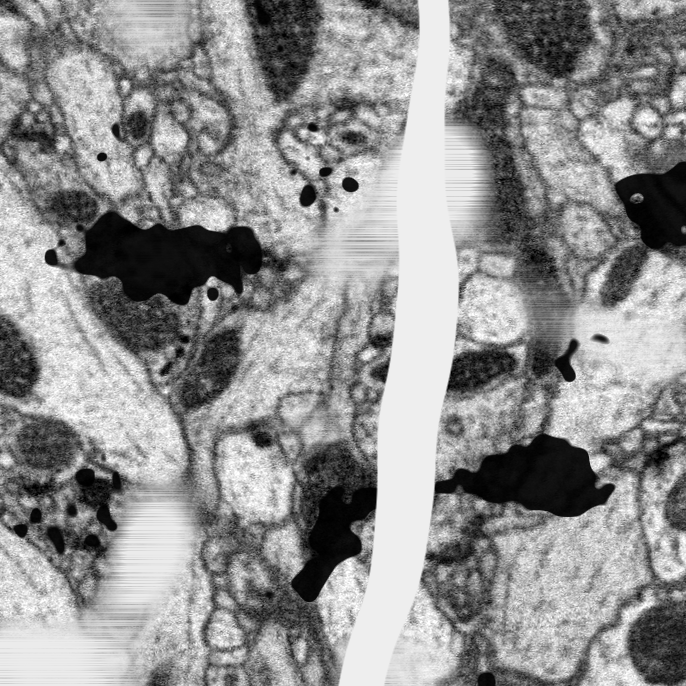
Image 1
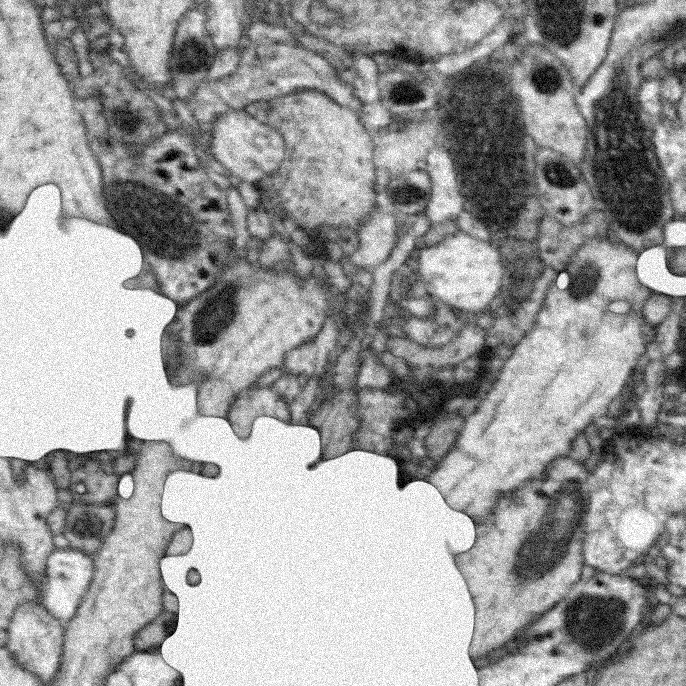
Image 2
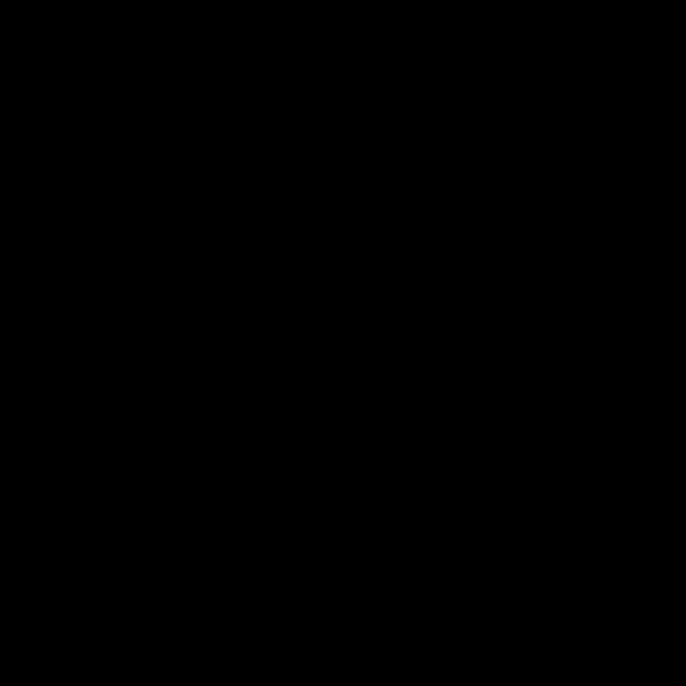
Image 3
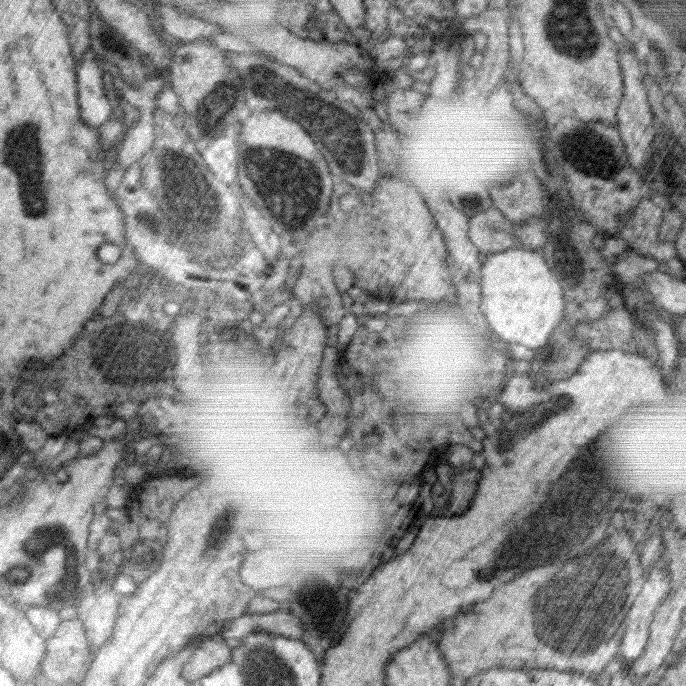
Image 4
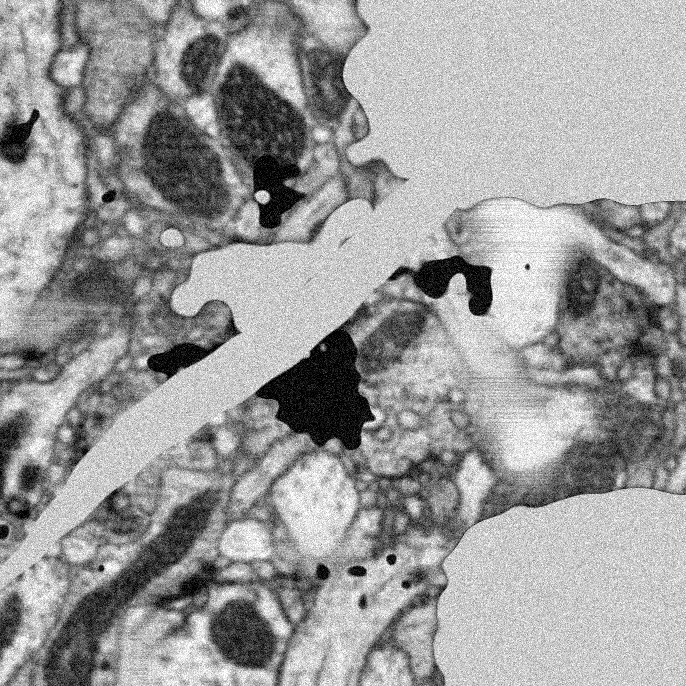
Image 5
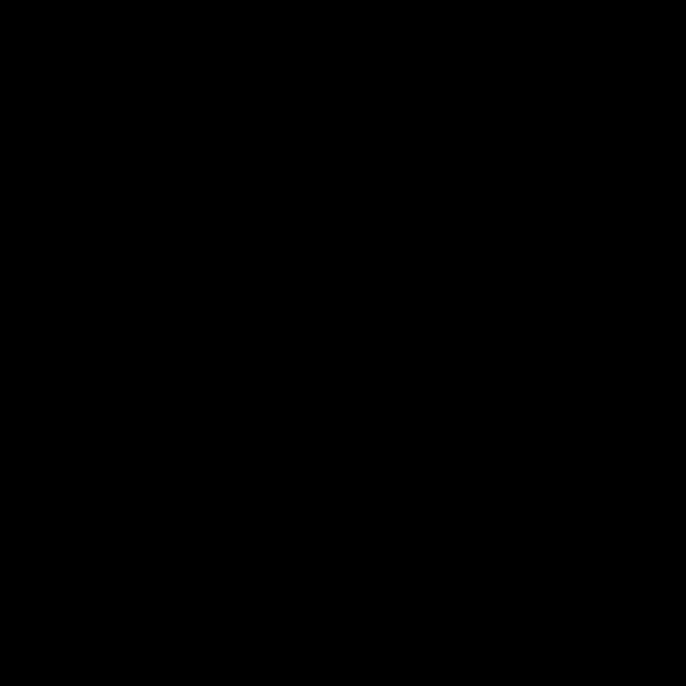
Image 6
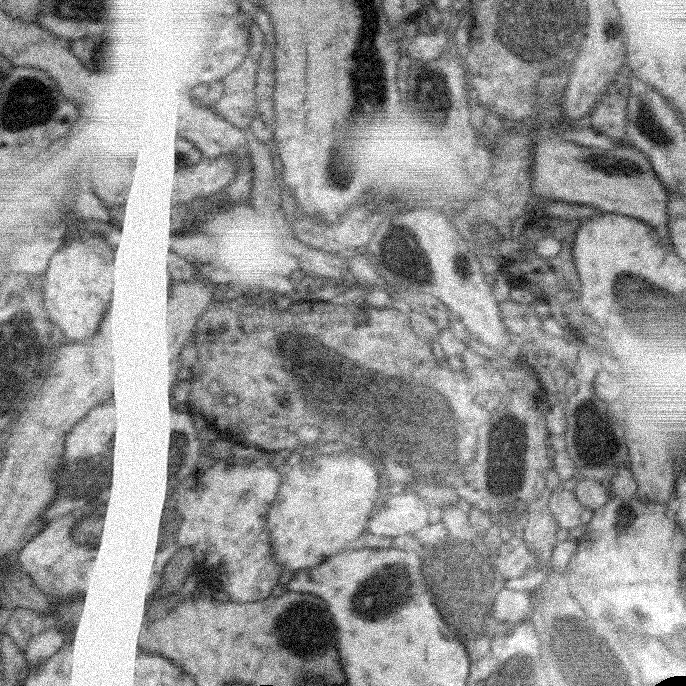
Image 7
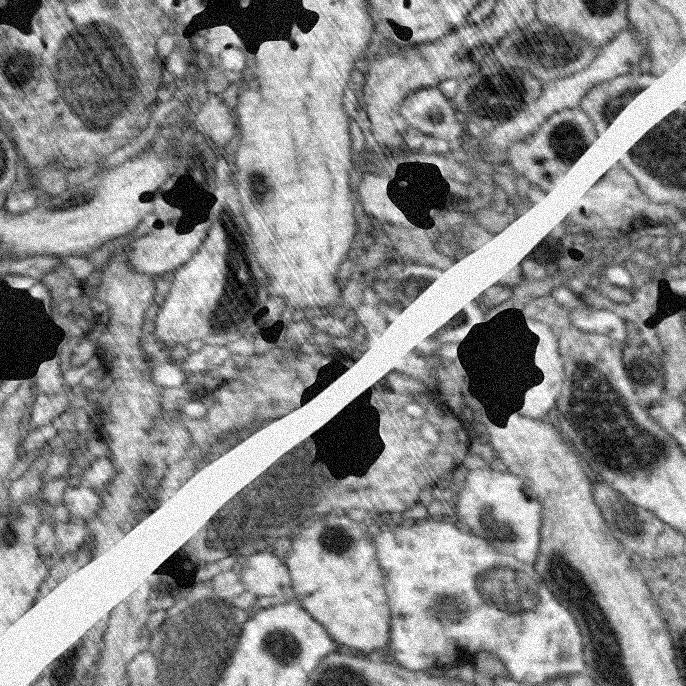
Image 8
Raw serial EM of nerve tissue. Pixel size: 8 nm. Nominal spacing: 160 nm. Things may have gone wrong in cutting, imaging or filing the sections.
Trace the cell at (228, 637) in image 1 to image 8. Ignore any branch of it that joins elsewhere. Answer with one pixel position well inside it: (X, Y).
(263, 573)

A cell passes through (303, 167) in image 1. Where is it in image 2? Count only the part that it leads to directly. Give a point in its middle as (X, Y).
(260, 77)

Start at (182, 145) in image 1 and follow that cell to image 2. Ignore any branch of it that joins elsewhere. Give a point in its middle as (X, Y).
(226, 12)

